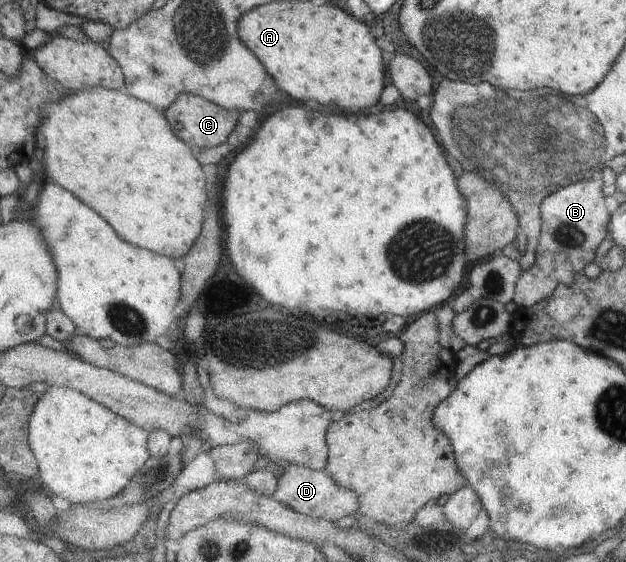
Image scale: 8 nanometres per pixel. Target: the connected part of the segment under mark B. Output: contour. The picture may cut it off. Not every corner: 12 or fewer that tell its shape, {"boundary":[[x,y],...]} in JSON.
{"boundary":[[599,177],[538,206],[534,263],[514,286],[527,308],[594,262],[610,213]]}

